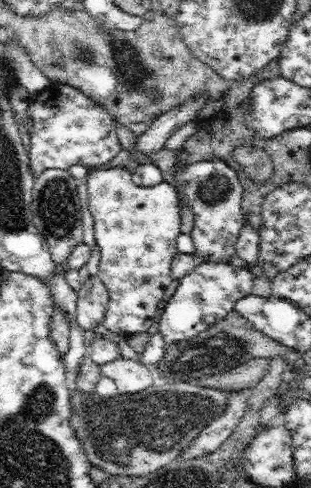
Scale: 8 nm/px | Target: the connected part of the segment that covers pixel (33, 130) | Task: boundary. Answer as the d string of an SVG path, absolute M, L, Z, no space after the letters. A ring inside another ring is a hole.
M51 81L47 88L28 100L27 116L31 119L28 153L35 180L48 169L68 170L73 164L87 167L107 164L121 150L112 115L78 88Z

